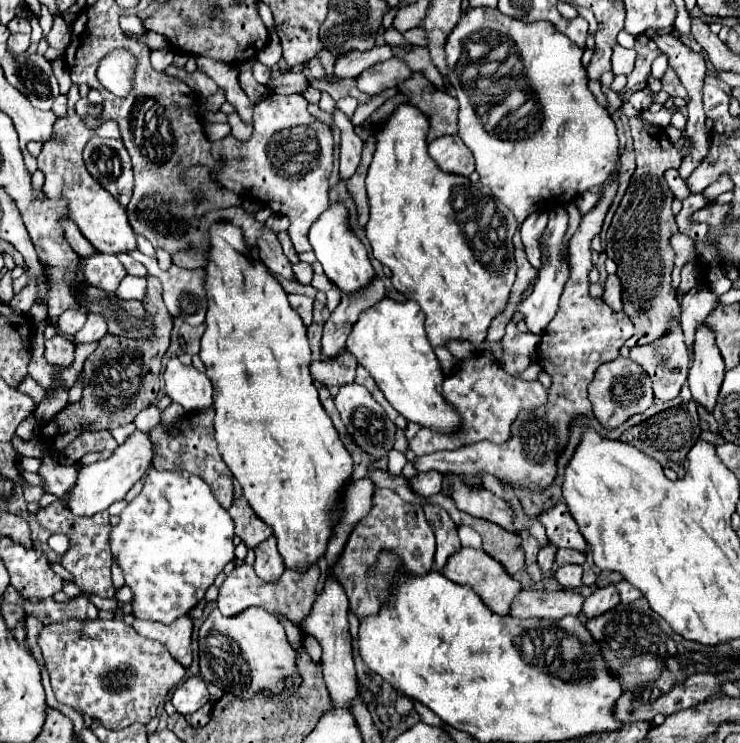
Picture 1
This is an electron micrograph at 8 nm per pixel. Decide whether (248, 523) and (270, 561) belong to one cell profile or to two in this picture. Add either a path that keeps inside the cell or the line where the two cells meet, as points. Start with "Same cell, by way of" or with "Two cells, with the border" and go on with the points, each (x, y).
Two cells, with the border (253, 549), (255, 548), (255, 546), (258, 546), (261, 542), (267, 540), (267, 538), (270, 538), (272, 535)

